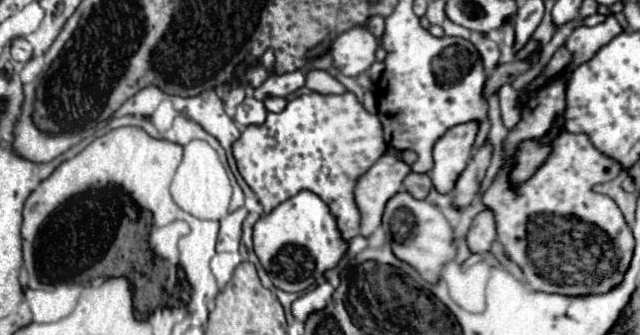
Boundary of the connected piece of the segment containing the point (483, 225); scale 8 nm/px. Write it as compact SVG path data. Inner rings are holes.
M483 209L471 223L471 229L467 233L467 245L471 253L485 253L489 251L493 241L495 241L495 215L491 209Z

